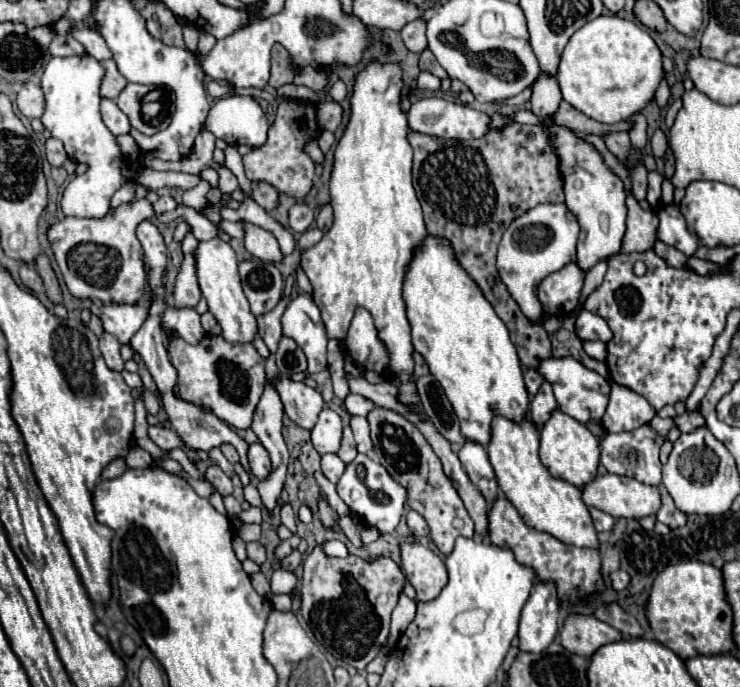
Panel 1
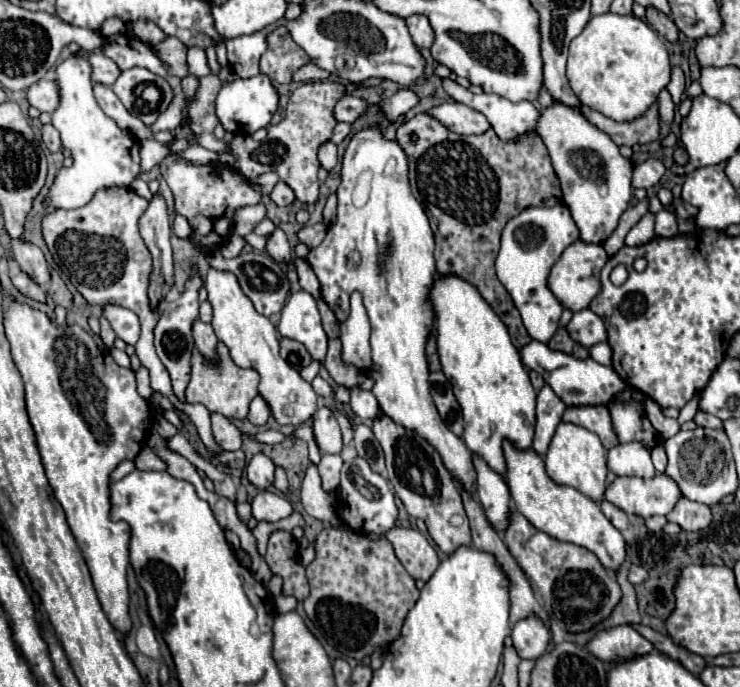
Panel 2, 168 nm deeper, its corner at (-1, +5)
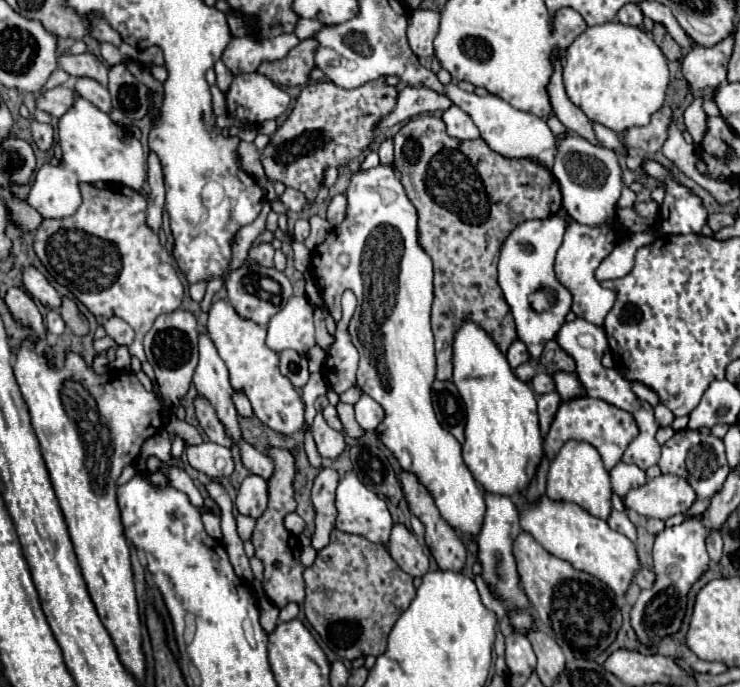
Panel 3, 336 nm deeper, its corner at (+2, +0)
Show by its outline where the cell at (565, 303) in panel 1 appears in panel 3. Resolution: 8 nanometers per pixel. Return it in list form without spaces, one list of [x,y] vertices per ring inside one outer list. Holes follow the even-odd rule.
[[[565,208],[559,210],[559,216],[567,222],[567,230],[565,230],[563,244],[557,250],[555,274],[557,274],[559,282],[565,288],[569,288],[569,292],[573,294],[573,308],[571,310],[579,318],[585,318],[587,322],[591,322],[595,326],[603,326],[605,314],[613,308],[617,294],[613,294],[613,290],[601,288],[601,284],[595,280],[595,268],[617,244],[619,232],[617,232],[615,218],[609,218],[609,222],[605,222],[605,226],[581,226],[579,222],[573,222],[573,218],[569,218]]]

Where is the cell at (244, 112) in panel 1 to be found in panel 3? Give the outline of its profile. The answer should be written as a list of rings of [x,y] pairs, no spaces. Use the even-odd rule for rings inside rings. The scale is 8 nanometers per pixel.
[[[259,72],[235,76],[225,96],[229,114],[253,126],[281,116],[291,104],[291,96]]]

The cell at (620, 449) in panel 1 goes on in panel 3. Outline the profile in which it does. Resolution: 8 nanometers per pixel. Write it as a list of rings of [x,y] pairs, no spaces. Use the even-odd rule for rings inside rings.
[[[619,462],[611,472],[611,484],[613,484],[613,492],[619,494],[621,498],[625,498],[625,494],[637,486],[643,486],[647,482],[645,472],[641,468],[637,468],[635,464],[625,464]]]

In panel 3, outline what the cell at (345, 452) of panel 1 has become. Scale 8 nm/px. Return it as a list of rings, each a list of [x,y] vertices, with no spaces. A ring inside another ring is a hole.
[[[327,406],[327,408],[323,408],[323,418],[325,418],[325,422],[327,422],[331,428],[335,428],[335,430],[343,430],[335,406]]]

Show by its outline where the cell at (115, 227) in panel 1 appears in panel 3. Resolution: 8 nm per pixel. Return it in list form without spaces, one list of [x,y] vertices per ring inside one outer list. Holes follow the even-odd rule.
[[[97,182],[97,184],[83,184],[83,204],[81,208],[61,220],[43,220],[41,226],[35,232],[35,254],[47,268],[47,272],[65,286],[81,304],[87,306],[87,310],[97,316],[119,316],[131,328],[135,330],[135,340],[129,346],[131,356],[137,356],[141,362],[145,362],[143,352],[143,336],[153,326],[155,318],[159,314],[169,314],[181,308],[183,302],[183,284],[171,266],[169,252],[161,246],[157,234],[147,226],[147,200],[139,192],[123,186],[123,184],[109,184],[109,182]]]

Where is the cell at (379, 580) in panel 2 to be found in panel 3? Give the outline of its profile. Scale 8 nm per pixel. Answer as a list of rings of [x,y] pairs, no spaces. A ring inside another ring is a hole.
[[[341,530],[331,532],[331,542],[317,554],[315,564],[305,568],[303,576],[307,586],[305,616],[309,624],[317,630],[321,640],[343,660],[355,660],[369,654],[383,654],[393,624],[409,608],[409,602],[415,594],[413,578],[397,566],[397,562],[391,558],[389,550],[383,544],[369,542],[355,534],[345,534]]]

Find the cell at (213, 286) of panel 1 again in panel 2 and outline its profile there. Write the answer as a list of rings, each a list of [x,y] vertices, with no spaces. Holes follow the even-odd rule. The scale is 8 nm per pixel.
[[[210,267],[206,273],[206,291],[208,301],[214,309],[212,327],[216,331],[216,337],[228,345],[230,357],[238,367],[252,367],[260,373],[260,395],[266,399],[266,403],[272,409],[274,419],[280,425],[302,425],[316,413],[316,401],[318,395],[314,393],[312,385],[300,377],[296,369],[292,369],[278,353],[278,331],[274,323],[256,313],[252,301],[244,295],[240,289],[236,275],[228,271],[220,271]]]

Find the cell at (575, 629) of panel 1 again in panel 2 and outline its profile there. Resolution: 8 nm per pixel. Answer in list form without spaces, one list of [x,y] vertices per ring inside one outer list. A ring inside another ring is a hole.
[[[618,625],[604,631],[598,631],[588,641],[588,651],[604,663],[612,663],[616,657],[636,657],[650,653],[654,647],[630,625]]]

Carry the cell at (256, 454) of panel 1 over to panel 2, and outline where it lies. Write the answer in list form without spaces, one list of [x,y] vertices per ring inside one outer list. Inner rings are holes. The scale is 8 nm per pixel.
[[[256,453],[246,467],[246,475],[248,475],[250,483],[254,483],[256,487],[268,489],[274,481],[274,469],[276,469],[276,465],[272,463],[270,457],[266,457],[264,453]]]

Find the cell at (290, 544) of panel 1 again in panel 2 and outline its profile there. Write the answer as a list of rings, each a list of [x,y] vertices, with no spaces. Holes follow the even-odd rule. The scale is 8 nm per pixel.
[[[276,531],[270,535],[266,563],[272,573],[284,579],[284,595],[294,595],[298,601],[304,601],[310,593],[310,585],[304,573],[304,567],[298,563],[298,543],[288,531]]]

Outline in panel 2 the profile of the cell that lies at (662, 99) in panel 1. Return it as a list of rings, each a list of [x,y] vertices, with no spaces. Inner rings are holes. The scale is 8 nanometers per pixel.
[[[664,89],[660,95],[658,95],[658,111],[660,111],[660,119],[670,123],[674,119],[674,103],[670,99],[670,93]]]

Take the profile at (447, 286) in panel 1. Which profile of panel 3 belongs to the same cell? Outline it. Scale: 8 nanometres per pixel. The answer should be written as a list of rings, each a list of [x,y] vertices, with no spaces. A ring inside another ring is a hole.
[[[471,320],[463,322],[453,342],[453,384],[459,388],[459,394],[467,408],[463,460],[471,470],[473,478],[489,494],[513,496],[523,492],[533,480],[533,474],[537,474],[537,462],[541,462],[543,454],[543,438],[537,418],[537,400],[531,386],[521,382],[513,374],[511,366],[507,364],[507,358],[499,352],[491,336]]]

